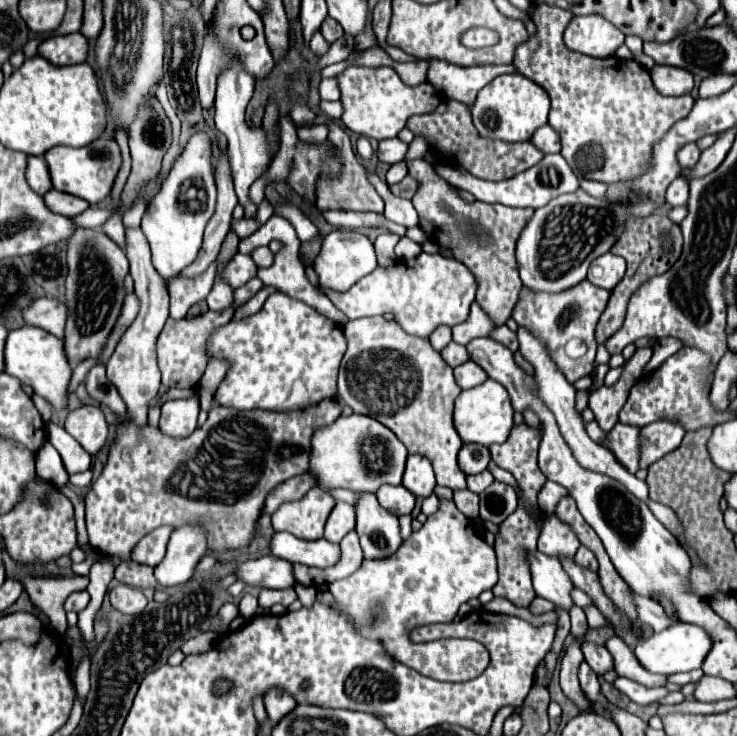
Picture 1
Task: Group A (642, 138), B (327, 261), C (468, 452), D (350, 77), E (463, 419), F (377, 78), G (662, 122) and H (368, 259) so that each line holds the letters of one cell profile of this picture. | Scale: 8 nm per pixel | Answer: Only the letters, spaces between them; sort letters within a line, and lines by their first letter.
A G
B H
C
D F
E

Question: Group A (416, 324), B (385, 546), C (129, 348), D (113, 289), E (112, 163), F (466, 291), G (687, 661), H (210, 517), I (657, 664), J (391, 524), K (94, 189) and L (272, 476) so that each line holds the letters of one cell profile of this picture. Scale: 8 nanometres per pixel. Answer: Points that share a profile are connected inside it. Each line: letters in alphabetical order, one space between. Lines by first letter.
A F
B J
C
D
E K
G I
H L

